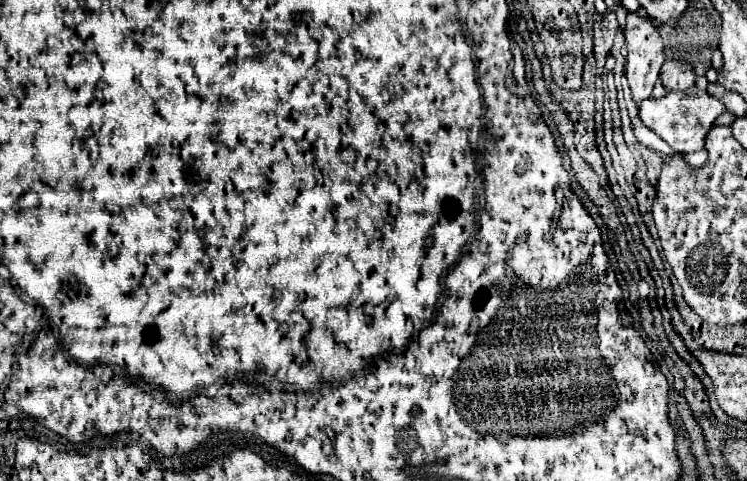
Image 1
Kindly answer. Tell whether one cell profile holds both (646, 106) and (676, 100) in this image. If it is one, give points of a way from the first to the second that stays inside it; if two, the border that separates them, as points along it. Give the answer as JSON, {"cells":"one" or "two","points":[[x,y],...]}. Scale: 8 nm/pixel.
{"cells":"one","points":[[661,106]]}

